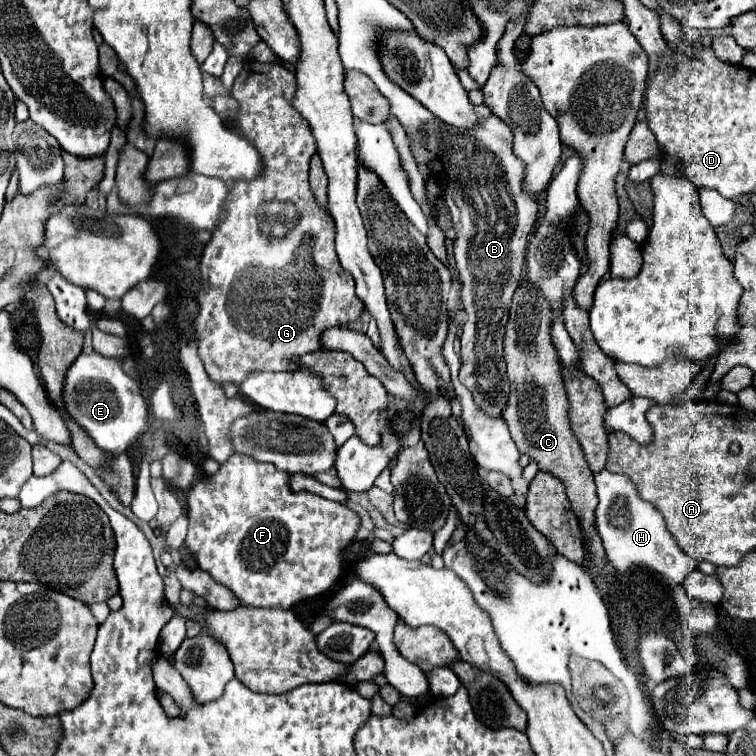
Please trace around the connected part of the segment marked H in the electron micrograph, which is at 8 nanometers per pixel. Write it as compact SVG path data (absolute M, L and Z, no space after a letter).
M604 469L594 475L594 481L598 487L596 525L612 567L618 573L626 573L632 567L646 567L664 575L670 585L680 585L696 563L676 545L676 539L668 533L660 513L638 497L636 487L624 475L612 475Z

